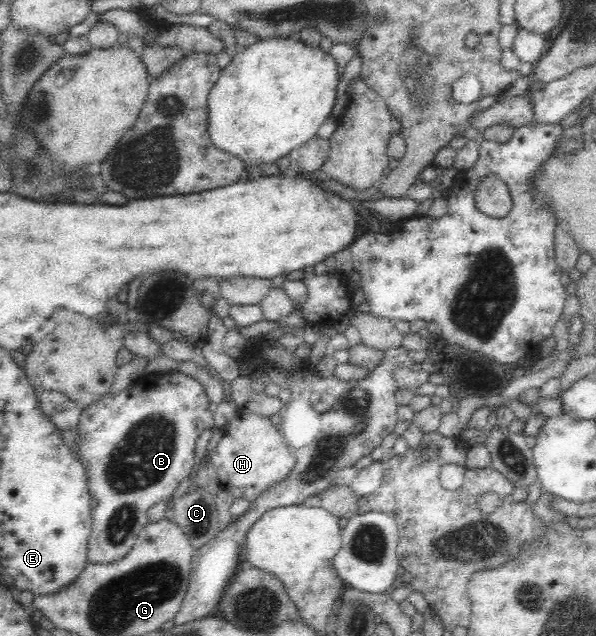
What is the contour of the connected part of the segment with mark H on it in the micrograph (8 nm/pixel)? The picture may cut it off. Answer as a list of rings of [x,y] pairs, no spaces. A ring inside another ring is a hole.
[[[239,408],[237,416],[222,428],[222,438],[210,455],[211,463],[219,475],[222,489],[231,492],[234,500],[255,502],[259,495],[283,482],[296,466],[296,458],[290,453],[277,426],[265,416],[258,416],[247,408]]]

